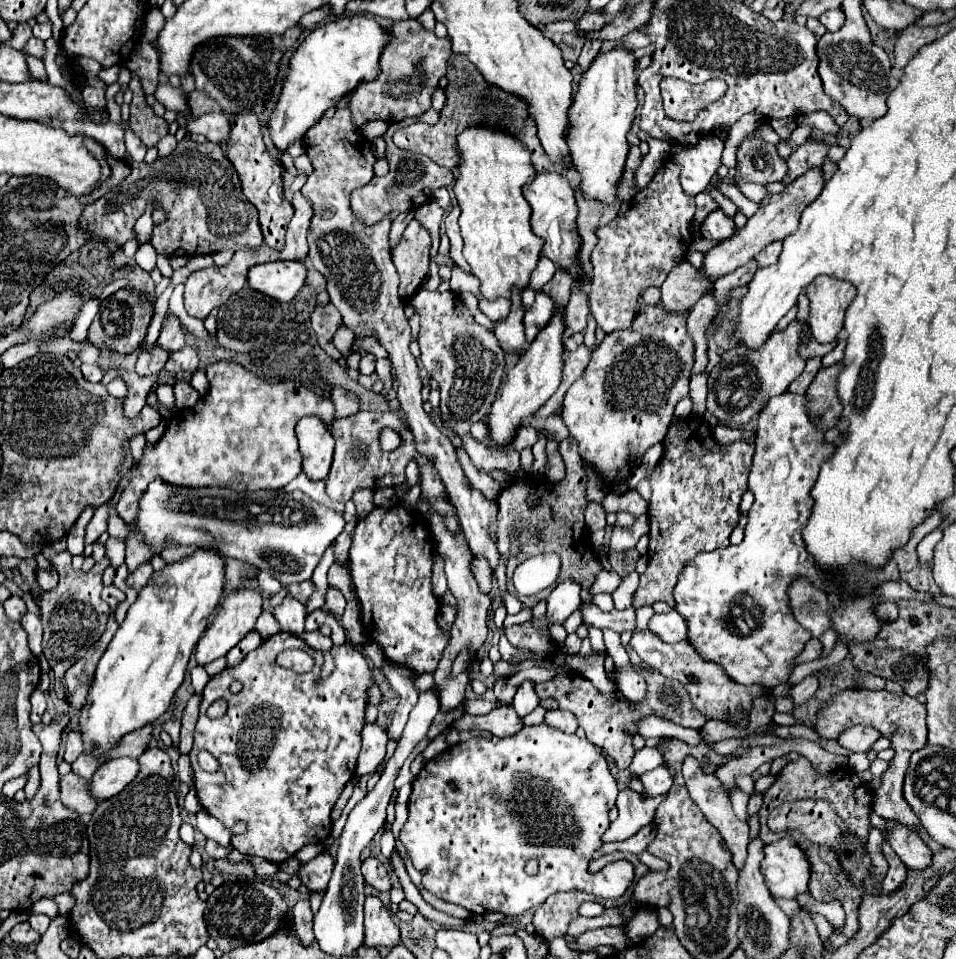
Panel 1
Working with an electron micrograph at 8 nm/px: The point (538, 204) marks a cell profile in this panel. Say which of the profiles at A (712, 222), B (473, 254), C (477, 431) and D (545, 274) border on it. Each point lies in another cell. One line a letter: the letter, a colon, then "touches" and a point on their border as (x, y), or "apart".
A: apart
B: touches (531, 213)
C: apart
D: touches (549, 259)

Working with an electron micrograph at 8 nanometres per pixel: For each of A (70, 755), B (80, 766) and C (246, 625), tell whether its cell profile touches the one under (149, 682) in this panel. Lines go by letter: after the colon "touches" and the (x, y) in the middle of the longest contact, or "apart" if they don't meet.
A: touches (81, 738)
B: touches (92, 754)
C: touches (200, 637)

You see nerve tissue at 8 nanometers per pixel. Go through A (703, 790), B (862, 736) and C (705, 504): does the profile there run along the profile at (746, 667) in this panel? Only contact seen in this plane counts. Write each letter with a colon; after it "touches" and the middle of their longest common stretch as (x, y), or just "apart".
A: apart
B: apart
C: touches (687, 564)

